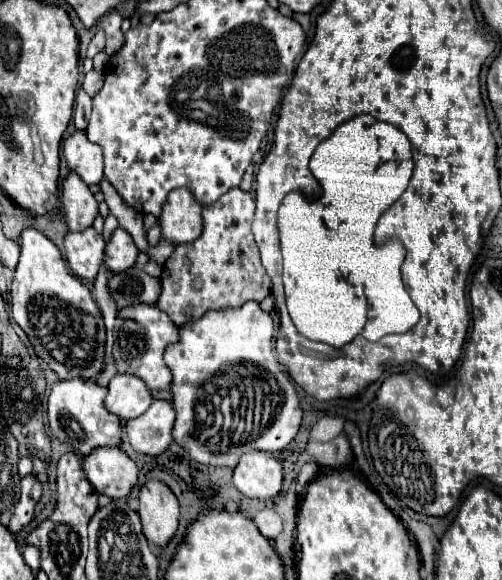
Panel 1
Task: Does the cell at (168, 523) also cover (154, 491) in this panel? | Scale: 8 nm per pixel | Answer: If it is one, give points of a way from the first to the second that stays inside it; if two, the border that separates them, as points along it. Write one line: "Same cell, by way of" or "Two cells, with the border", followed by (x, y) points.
Same cell, by way of (157, 507)

